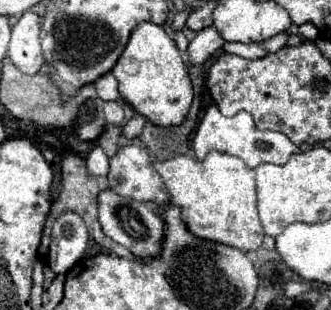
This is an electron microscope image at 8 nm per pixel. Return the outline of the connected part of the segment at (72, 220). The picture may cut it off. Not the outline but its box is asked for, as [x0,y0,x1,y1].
[49,212,89,274]

